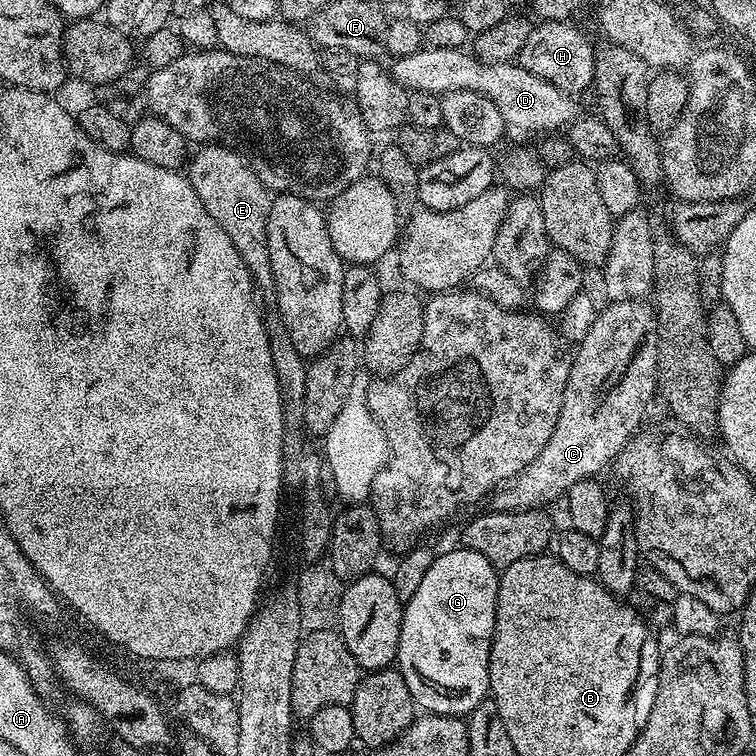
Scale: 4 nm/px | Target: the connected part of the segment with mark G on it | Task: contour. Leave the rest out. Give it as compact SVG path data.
M456 546L453 552L441 551L430 570L426 570L426 578L422 578L418 590L414 590L414 598L403 605L400 645L395 659L417 709L437 712L440 716L464 718L489 695L488 659L492 649L499 585L498 572L492 563L482 554L463 546Z

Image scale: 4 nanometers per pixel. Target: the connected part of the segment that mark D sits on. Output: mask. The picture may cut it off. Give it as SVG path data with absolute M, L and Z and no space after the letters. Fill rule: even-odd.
M421 47L419 52L409 56L397 56L391 61L390 75L401 84L402 87L415 90L417 92L430 92L433 94L443 94L454 90L470 90L471 92L481 92L494 106L498 106L498 114L502 114L505 125L509 129L517 128L520 132L540 132L539 134L552 134L557 130L565 129L572 121L576 120L578 111L571 95L558 86L530 74L530 70L520 67L519 63L485 63L471 51L464 48L454 50L442 50L441 48Z

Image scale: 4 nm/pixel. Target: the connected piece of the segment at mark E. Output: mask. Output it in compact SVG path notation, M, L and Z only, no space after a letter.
M208 142L191 157L186 168L186 176L192 189L198 194L202 206L226 230L230 242L244 259L248 272L252 275L255 291L258 293L258 304L262 309L264 329L268 335L270 346L270 362L274 366L274 374L278 378L278 390L282 398L284 419L289 425L299 425L303 418L303 403L306 399L306 358L298 354L294 342L290 342L290 334L286 334L286 326L280 321L278 296L274 286L274 274L270 270L270 254L266 242L266 218L270 203L269 189L256 177L251 164L239 151L220 142Z

